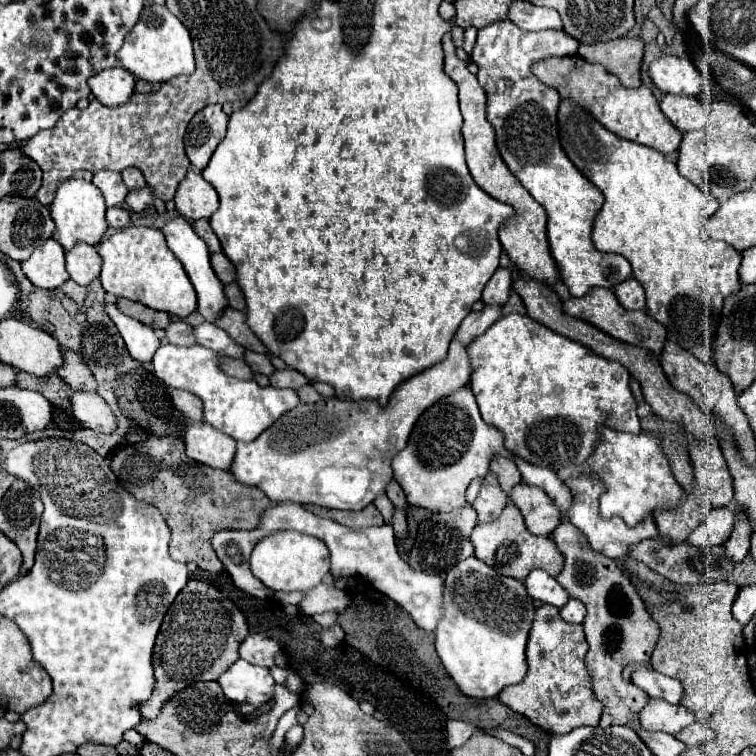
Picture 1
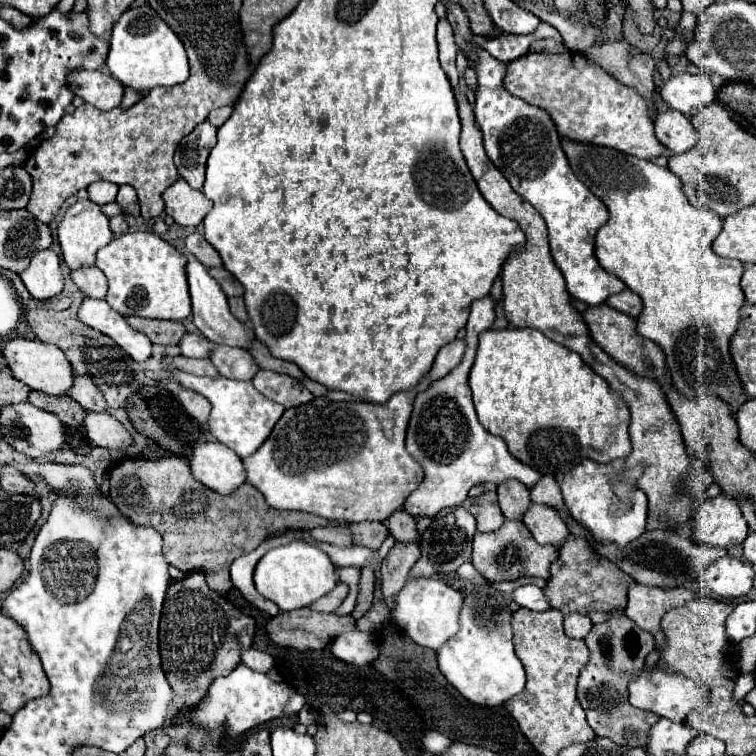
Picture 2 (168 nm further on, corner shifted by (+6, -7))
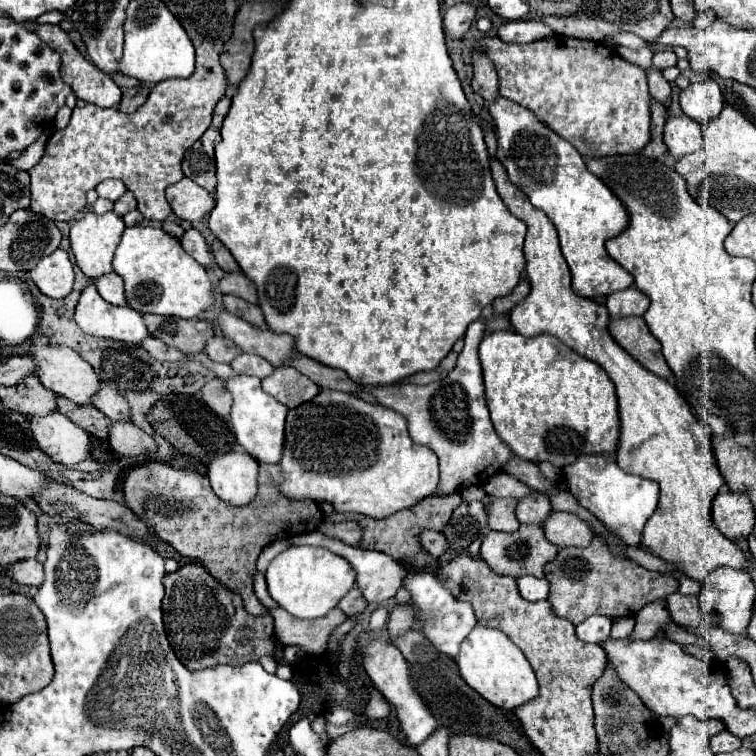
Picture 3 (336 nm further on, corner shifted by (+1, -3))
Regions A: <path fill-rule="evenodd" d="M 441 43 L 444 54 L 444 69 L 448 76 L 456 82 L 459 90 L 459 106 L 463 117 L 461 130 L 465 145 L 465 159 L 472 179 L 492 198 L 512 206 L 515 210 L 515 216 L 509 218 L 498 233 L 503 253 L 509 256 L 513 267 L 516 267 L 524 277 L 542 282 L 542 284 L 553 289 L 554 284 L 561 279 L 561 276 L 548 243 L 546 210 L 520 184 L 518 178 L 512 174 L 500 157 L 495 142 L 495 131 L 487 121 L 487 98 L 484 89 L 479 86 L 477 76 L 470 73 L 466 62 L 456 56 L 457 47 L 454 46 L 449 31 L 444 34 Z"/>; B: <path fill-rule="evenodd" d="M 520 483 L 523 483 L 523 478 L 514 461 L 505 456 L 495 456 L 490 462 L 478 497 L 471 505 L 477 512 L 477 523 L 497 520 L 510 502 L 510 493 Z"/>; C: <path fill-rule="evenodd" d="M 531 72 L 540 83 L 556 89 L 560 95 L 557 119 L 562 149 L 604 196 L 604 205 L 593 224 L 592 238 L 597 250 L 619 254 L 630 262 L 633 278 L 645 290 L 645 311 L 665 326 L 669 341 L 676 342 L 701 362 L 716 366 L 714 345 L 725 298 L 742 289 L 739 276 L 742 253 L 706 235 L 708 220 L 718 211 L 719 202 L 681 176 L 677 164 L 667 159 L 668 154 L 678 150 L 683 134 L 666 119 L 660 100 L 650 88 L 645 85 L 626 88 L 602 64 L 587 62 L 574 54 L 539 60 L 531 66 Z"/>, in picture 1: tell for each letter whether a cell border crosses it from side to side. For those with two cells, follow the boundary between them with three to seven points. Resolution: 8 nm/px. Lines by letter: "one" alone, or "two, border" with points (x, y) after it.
A: one
B: two, border (488, 471), (496, 476), (499, 485), (508, 495)
C: two, border (561, 100), (579, 104), (619, 137), (654, 147), (666, 155)

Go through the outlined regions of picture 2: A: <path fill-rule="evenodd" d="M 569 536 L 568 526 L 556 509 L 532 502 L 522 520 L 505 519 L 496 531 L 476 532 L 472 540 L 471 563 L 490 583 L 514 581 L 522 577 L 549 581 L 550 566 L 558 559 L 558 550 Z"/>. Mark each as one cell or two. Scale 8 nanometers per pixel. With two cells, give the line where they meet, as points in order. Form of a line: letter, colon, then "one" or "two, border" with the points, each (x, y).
A: two, border (522, 520), (536, 541), (542, 544), (553, 544), (558, 548)

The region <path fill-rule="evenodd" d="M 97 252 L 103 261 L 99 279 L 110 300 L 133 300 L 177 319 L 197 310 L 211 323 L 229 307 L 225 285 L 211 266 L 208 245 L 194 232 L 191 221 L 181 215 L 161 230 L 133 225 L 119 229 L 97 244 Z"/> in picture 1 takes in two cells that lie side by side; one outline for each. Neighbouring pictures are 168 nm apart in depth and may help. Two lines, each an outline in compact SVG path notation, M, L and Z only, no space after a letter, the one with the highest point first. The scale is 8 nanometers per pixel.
M181 215L172 220L170 219L170 221L161 228L161 231L166 237L168 248L170 248L174 256L182 262L182 266L186 274L188 274L190 283L192 283L194 290L196 290L197 311L204 316L206 322L215 323L217 318L229 305L228 299L226 298L225 285L216 277L216 273L211 266L211 253L208 251L208 245L194 232L191 221Z
M151 226L119 229L97 244L102 257L100 282L110 300L133 300L148 308L164 311L172 318L187 318L197 310L197 295L182 262L168 248L164 233Z

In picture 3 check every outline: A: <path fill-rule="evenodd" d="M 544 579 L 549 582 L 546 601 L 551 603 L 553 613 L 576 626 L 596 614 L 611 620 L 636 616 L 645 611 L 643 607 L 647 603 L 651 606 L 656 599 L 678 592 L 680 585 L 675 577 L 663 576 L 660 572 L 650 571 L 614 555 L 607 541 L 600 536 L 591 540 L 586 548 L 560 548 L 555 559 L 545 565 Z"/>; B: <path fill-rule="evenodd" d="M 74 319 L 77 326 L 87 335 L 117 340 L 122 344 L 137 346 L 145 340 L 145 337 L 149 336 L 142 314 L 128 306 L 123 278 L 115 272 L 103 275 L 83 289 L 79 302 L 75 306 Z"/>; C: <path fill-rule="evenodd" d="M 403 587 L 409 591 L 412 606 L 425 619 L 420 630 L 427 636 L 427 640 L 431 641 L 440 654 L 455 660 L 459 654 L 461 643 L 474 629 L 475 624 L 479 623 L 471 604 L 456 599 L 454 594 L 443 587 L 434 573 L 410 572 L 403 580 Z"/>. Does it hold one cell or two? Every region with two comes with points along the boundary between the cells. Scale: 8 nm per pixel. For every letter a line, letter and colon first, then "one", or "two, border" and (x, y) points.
A: one
B: two, border (94, 282), (93, 284), (97, 291), (108, 302), (127, 306)
C: one

